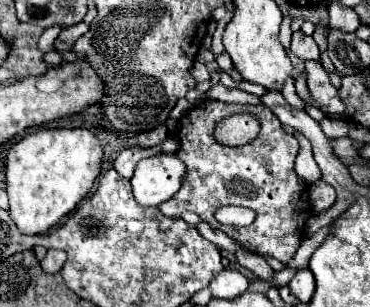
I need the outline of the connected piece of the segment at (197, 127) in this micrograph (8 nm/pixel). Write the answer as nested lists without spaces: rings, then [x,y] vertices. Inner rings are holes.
[[[207,99],[183,117],[183,125],[185,127],[179,127],[177,157],[189,171],[181,189],[169,201],[159,205],[161,213],[167,217],[181,217],[181,213],[193,211],[213,229],[221,229],[233,237],[239,245],[243,245],[243,249],[289,263],[305,237],[305,223],[313,213],[309,205],[309,189],[307,195],[303,195],[305,183],[295,173],[295,157],[299,153],[297,139],[283,131],[277,117],[265,105],[251,107]],[[233,113],[253,113],[259,119],[261,129],[253,143],[249,141],[245,147],[227,147],[215,141],[215,123],[221,121],[221,117],[231,117]],[[223,205],[249,207],[257,213],[257,217],[249,227],[221,225],[213,215],[215,209]]]

